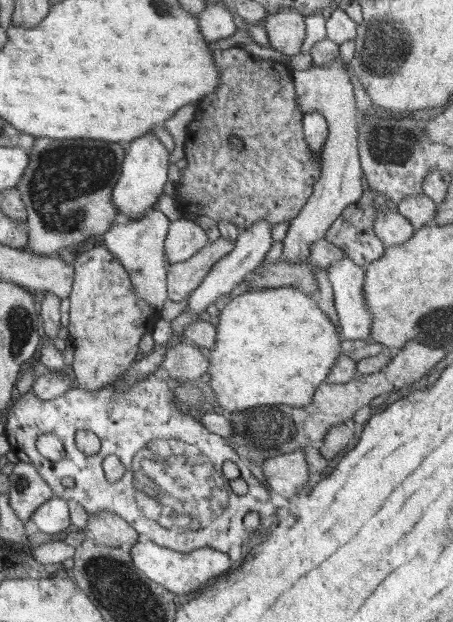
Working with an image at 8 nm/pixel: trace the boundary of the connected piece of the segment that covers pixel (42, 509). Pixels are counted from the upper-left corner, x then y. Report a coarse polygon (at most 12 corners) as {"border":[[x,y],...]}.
{"border":[[69,504],[40,505],[31,520],[46,534],[72,529]]}

